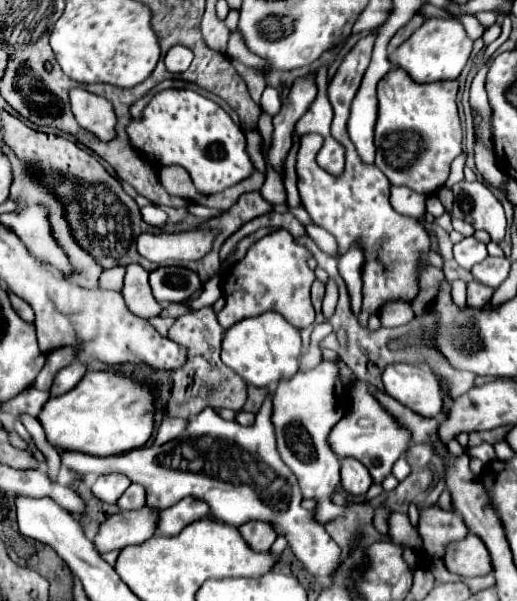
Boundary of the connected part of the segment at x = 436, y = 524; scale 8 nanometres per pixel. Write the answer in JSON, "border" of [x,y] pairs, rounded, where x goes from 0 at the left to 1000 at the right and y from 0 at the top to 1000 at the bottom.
{"border":[[[843,840],[832,847],[812,850],[812,874],[809,890],[816,894],[820,913],[839,927],[836,937],[855,937],[859,910],[874,900],[901,894],[905,880],[878,850],[851,850]]]}

